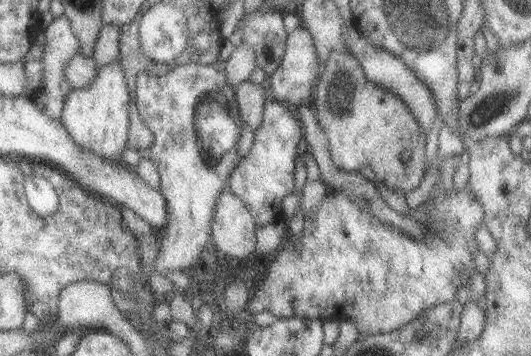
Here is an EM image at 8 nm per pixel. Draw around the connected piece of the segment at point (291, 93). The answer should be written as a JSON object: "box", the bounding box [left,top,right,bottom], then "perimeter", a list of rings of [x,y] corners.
{"box":[265,25,321,109],"perimeter":[[[301,25],[287,33],[284,53],[278,67],[265,80],[269,99],[285,105],[291,109],[311,103],[313,88],[316,82],[315,75],[321,73],[309,33]]]}

